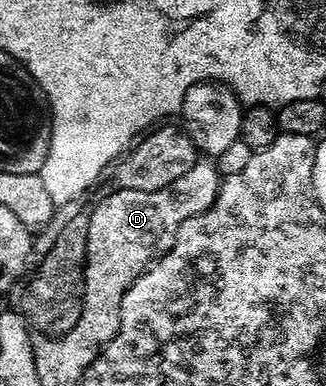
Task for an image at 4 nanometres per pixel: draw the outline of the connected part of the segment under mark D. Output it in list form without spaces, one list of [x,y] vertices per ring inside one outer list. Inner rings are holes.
[[[199,159],[193,172],[165,193],[117,193],[105,205],[94,204],[88,210],[87,255],[85,256],[85,290],[79,323],[64,337],[68,341],[87,341],[87,329],[107,329],[113,321],[121,321],[123,295],[141,274],[162,257],[175,243],[179,227],[187,219],[206,213],[213,206],[222,178],[209,159]]]

